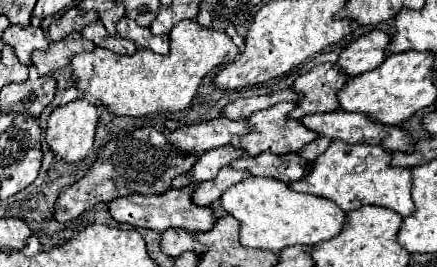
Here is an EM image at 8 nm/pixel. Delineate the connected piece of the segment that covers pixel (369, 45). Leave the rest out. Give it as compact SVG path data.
M373 30L365 36L359 36L341 52L337 64L351 78L359 76L363 72L369 72L387 58L389 40L391 40L389 34L385 34L381 30Z

